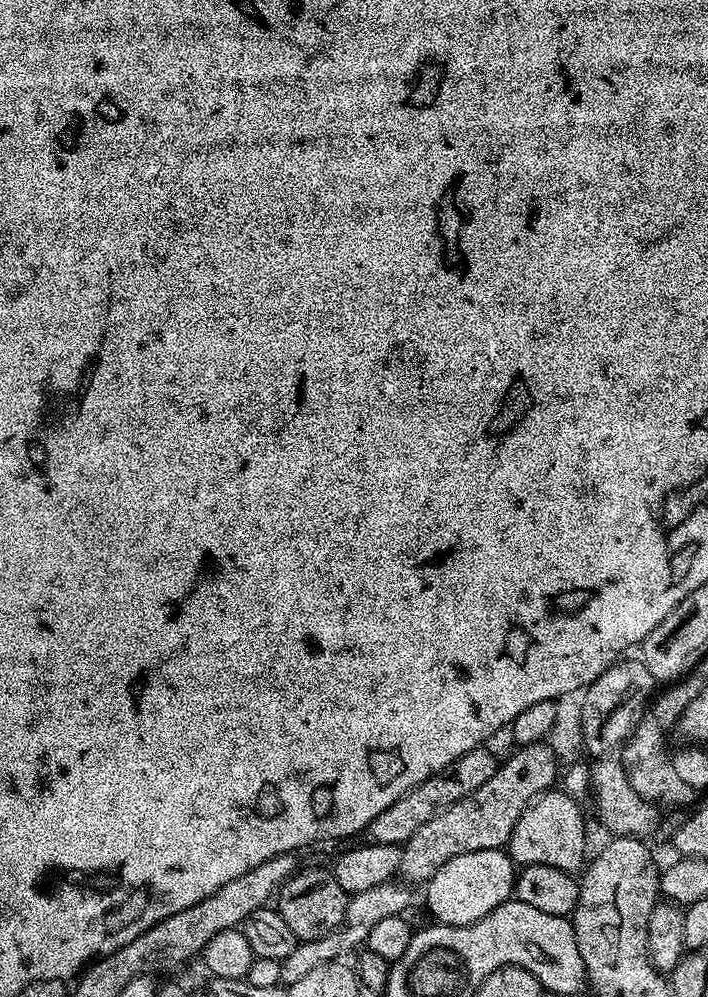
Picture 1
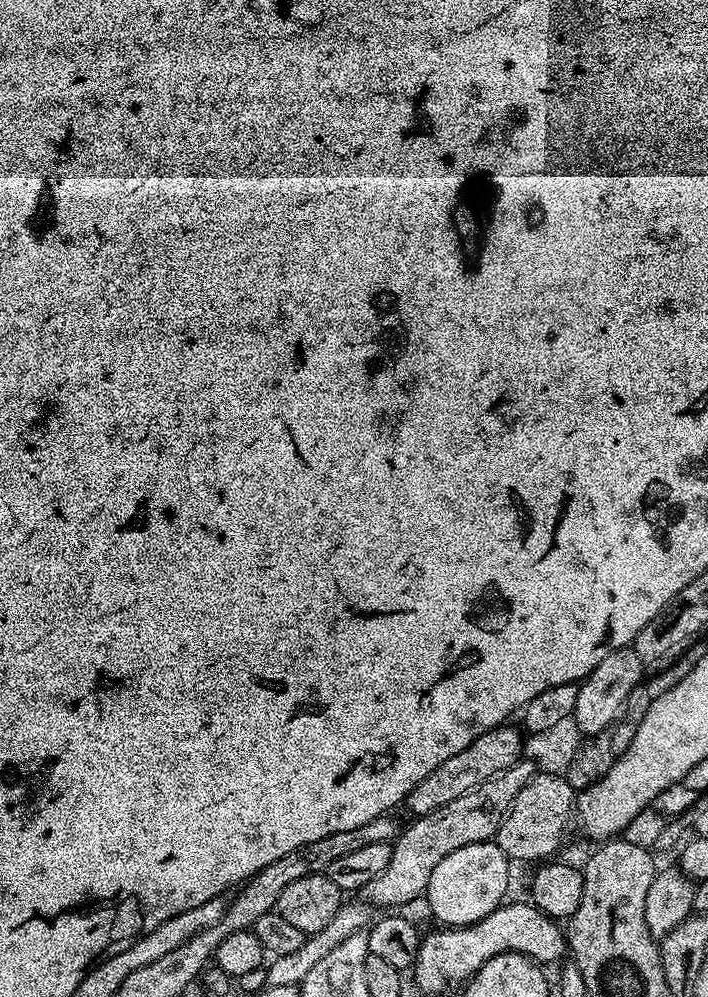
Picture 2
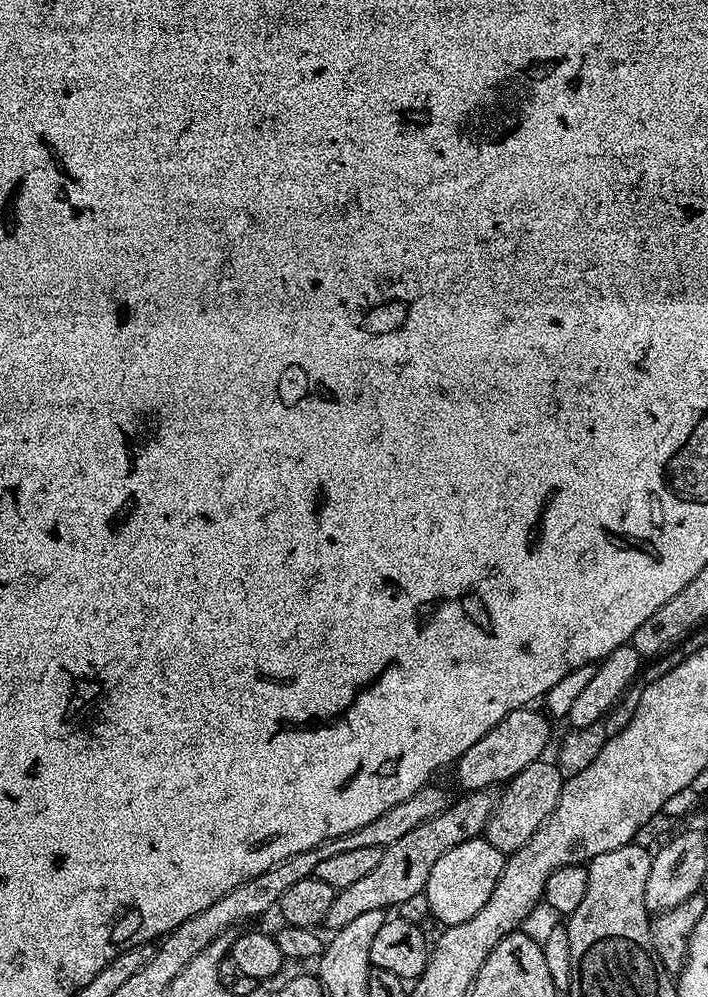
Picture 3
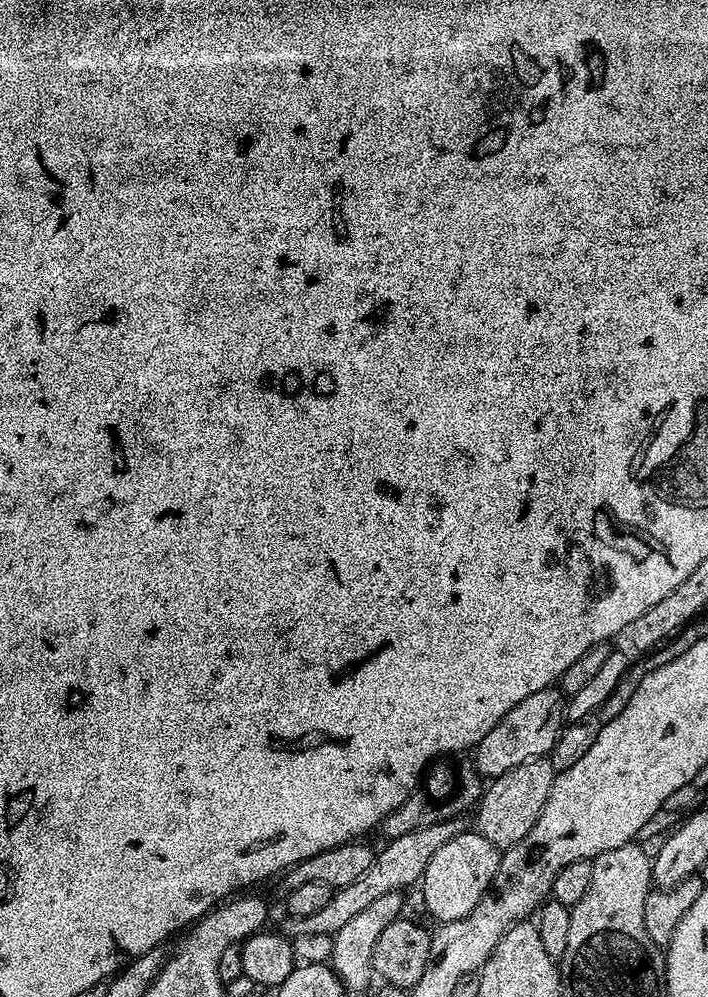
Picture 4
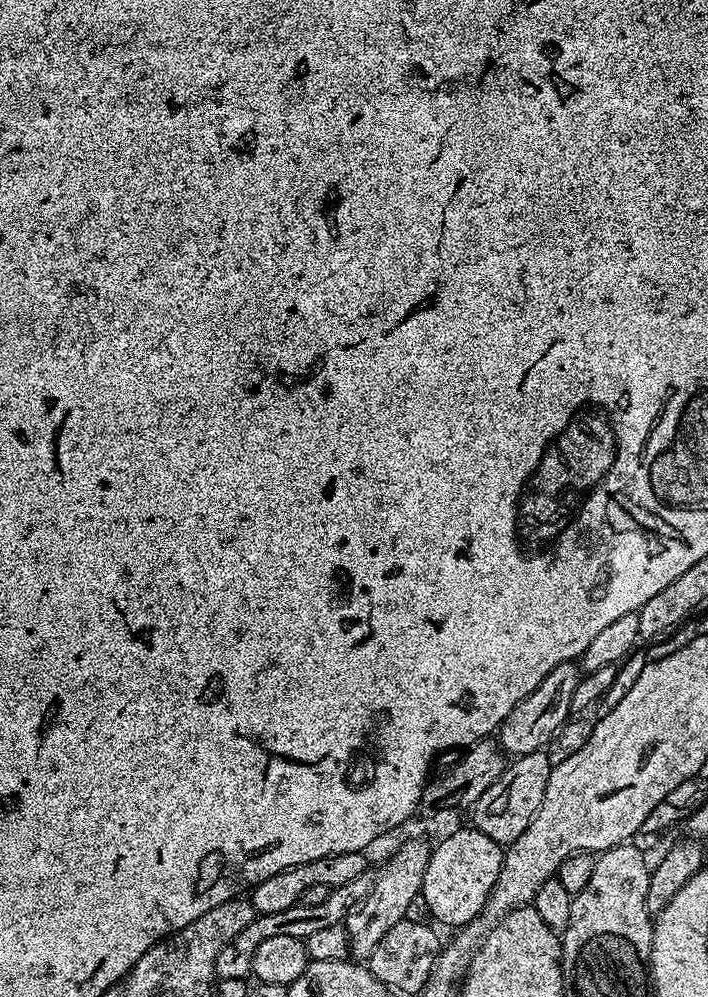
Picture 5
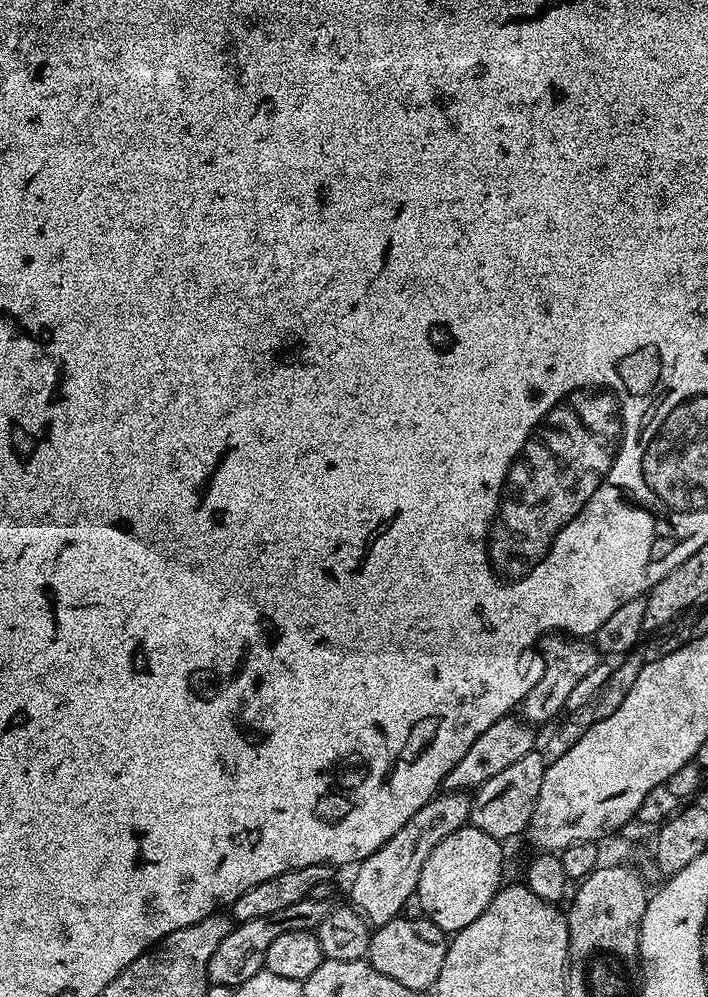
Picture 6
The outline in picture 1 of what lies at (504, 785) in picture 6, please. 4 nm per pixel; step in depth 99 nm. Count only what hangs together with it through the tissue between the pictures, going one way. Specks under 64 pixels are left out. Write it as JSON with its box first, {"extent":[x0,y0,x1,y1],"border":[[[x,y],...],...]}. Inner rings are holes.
{"extent":[506,790,588,873],"border":[[[563,790],[541,792],[518,818],[510,834],[506,851],[512,863],[517,866],[541,864],[554,866],[563,872],[579,873],[586,864],[584,847],[588,840],[584,837],[584,816],[576,804],[579,804],[577,797],[569,796]]]}

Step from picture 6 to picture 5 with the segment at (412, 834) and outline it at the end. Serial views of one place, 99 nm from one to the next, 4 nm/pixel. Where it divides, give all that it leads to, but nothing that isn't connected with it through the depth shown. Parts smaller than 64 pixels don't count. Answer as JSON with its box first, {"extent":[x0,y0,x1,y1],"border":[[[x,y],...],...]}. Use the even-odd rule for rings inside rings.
{"extent":[343,840,433,962],"border":[[[408,840],[385,862],[384,869],[378,874],[375,873],[368,897],[343,923],[348,932],[348,950],[353,961],[367,962],[370,954],[374,954],[374,946],[382,942],[386,930],[390,930],[390,926],[398,926],[398,922],[405,920],[411,913],[408,911],[415,900],[417,903],[424,887],[424,875],[432,857],[432,850],[433,845],[424,840]]]}

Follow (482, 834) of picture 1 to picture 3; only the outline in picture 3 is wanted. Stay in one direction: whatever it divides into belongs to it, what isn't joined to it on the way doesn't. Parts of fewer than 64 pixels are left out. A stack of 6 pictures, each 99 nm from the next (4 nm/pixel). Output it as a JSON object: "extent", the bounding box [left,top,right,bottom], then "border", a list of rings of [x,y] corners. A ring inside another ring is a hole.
{"extent":[323,790,494,930],"border":[[[468,790],[463,795],[461,800],[454,801],[445,812],[444,809],[437,811],[434,818],[422,822],[422,826],[414,826],[410,834],[405,834],[398,838],[398,842],[385,848],[378,866],[374,866],[370,874],[366,874],[359,882],[339,889],[334,902],[330,902],[323,927],[335,930],[370,910],[391,910],[395,904],[404,904],[416,895],[419,897],[430,878],[430,870],[434,870],[434,862],[438,862],[446,850],[454,850],[454,846],[462,842],[477,839],[492,816],[494,796],[491,791]]]}

